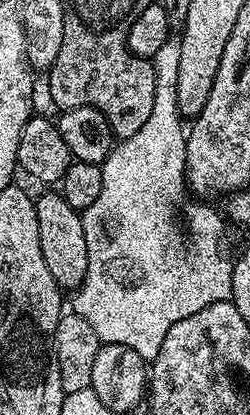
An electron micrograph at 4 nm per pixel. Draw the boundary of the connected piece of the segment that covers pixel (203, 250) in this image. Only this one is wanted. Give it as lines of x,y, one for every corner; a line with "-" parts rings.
170,35
166,39
166,43
162,43
158,55
154,55
150,60
154,71
154,107
150,111
150,115
146,118
146,123
142,123
139,131
134,131
134,135
119,138
113,144
110,155
104,160
100,166
102,171
102,192
99,193
98,199
94,199
94,203
90,203
88,209
83,210
84,230
86,231
86,251
88,252
88,266
86,267
86,279
81,283
80,288
75,290
73,301
70,301
71,308
82,319
86,319
86,323
90,323
90,327
94,327
94,335
98,335
98,339
105,345
121,345
122,347
130,347
130,351
138,351
138,355
142,355
145,363
151,363
158,355
158,351
162,347
162,339
166,339
166,331
170,331
170,327
174,327
174,323
182,323
182,319
190,319
190,315
198,315
198,311
202,311
202,307
210,307
219,301
231,301
232,299
232,267
233,262
228,261
226,254
220,250
220,236
224,233
224,225
226,221
223,216
220,217
211,209
211,204
196,203
200,205
192,205
188,209
188,234
184,237
184,229
180,226
180,221
176,218
176,200
183,193
186,193
186,121
180,116
180,108
178,107
178,67
182,56
182,47
180,46
180,38
176,35

